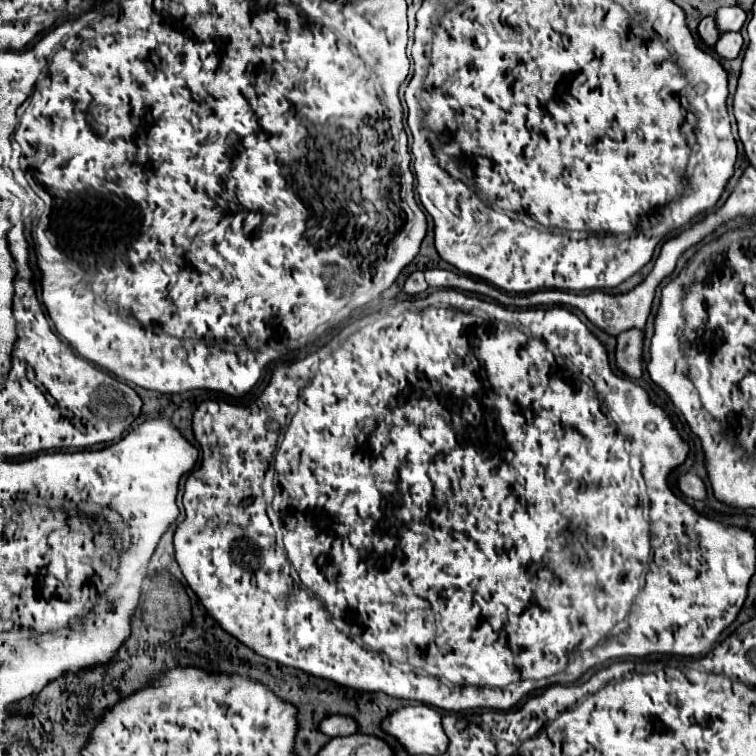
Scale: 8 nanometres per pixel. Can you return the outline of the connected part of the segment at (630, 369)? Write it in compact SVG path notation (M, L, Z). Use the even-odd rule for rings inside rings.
M629 329L617 335L617 351L615 351L615 365L631 379L641 379L641 351L643 351L643 331Z

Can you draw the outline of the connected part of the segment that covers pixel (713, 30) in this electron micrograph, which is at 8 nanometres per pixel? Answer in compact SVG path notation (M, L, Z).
M705 17L705 19L699 23L697 33L699 33L701 41L703 41L707 47L713 47L713 45L717 43L717 39L719 39L719 31L717 31L717 27L715 27L715 19L713 19L713 17Z

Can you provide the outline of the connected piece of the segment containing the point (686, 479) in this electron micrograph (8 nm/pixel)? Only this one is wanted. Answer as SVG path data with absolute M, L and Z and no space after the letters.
M693 473L679 475L677 487L679 487L679 491L681 491L685 497L691 497L691 499L705 499L705 495L707 495L703 481L701 481L697 475L693 475Z

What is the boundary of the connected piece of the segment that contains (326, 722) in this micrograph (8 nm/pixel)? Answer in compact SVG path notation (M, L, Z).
M331 715L325 717L319 727L317 727L323 735L327 737L343 737L343 735L353 735L355 733L355 721L351 717L345 715Z

